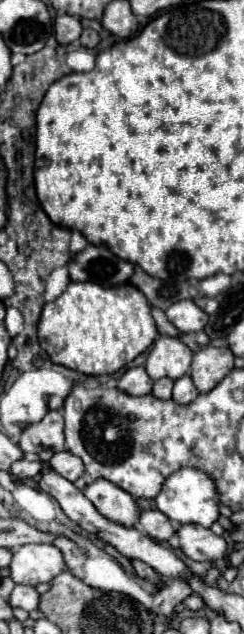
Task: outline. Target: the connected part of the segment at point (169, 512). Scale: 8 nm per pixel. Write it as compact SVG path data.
M179 469L177 473L169 475L155 497L155 507L165 513L173 523L179 525L201 525L211 527L219 519L219 495L215 489L215 483L209 475L205 475L199 469Z

